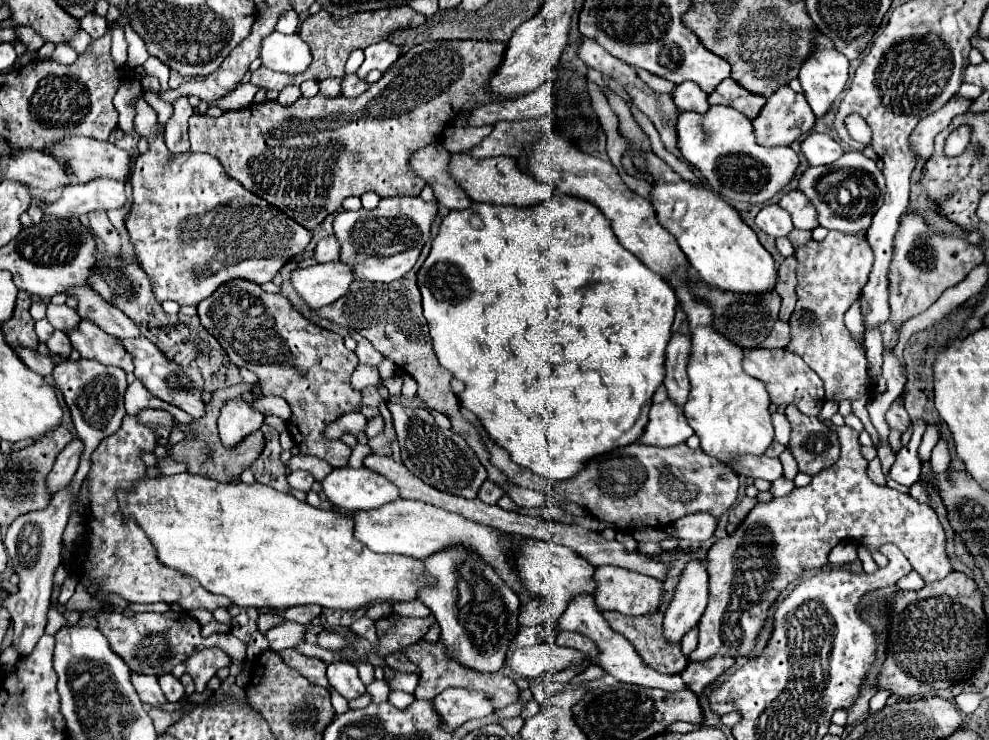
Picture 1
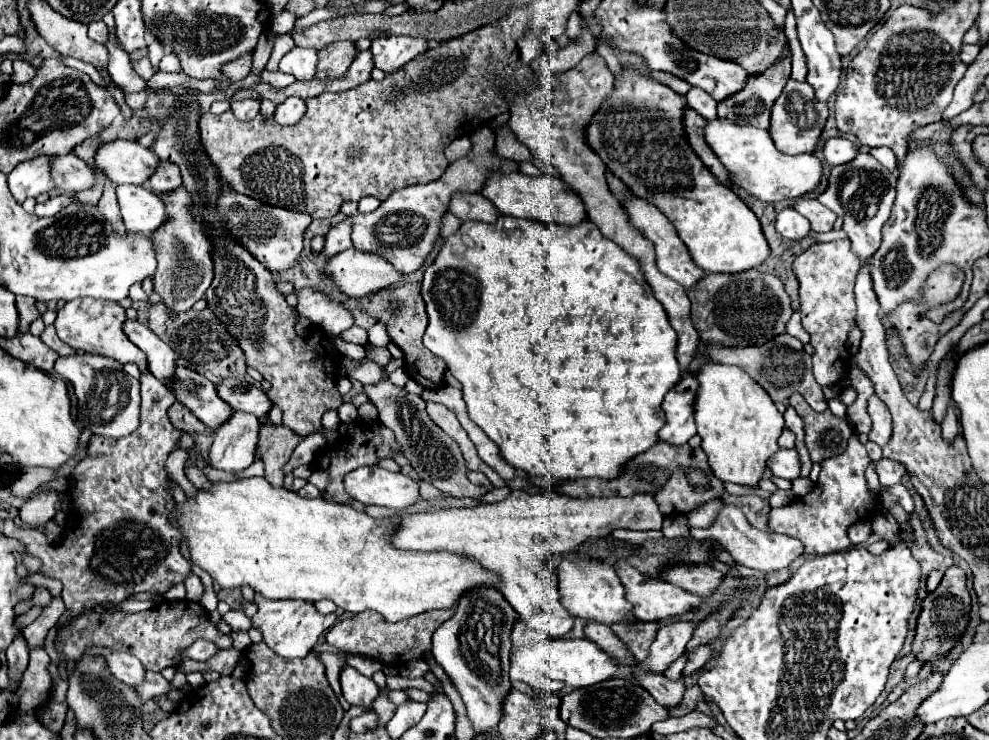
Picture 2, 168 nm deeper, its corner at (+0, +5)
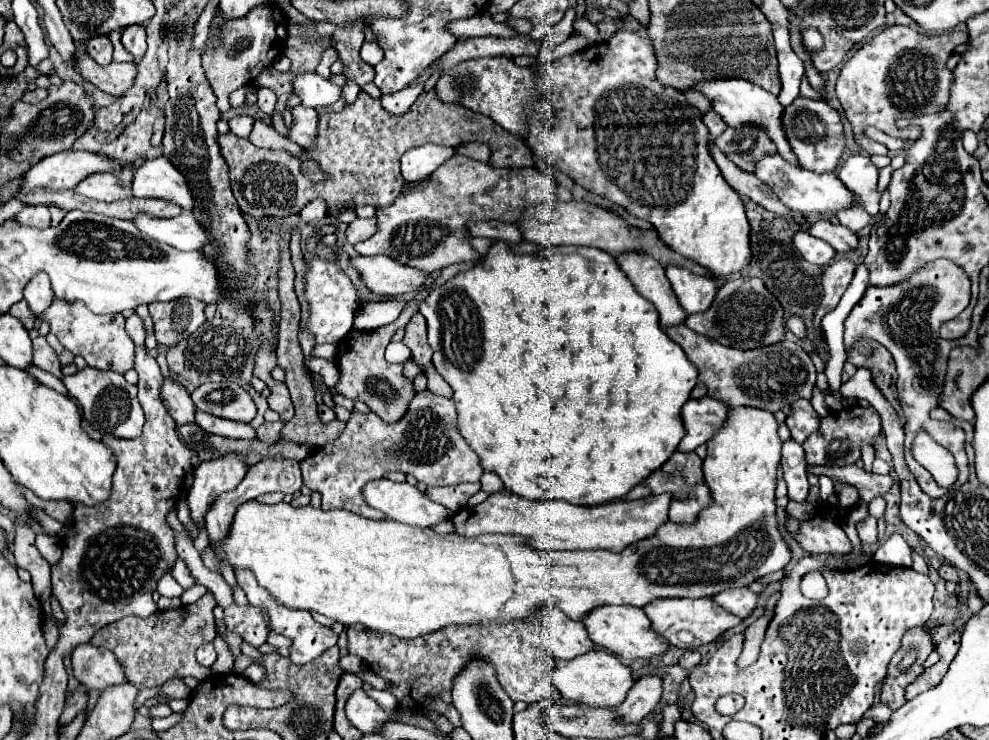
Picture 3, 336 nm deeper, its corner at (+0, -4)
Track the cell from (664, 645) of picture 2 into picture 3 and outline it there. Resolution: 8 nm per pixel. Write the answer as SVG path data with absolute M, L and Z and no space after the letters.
M648 673L642 675L630 689L626 701L616 707L620 723L640 723L646 715L654 711L662 697L662 679Z

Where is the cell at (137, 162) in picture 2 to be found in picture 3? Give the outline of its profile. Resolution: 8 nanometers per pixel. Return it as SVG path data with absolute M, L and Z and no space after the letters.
M146 159L134 173L132 191L136 197L164 199L184 211L194 209L194 195L186 183L186 177L166 159Z

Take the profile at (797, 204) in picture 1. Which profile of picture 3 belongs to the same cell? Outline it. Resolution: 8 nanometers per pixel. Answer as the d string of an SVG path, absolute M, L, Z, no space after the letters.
M820 219L820 221L812 223L808 233L830 243L840 255L854 251L858 247L858 239L860 239L858 233L854 233L848 227L842 227L842 225L832 225L828 219Z

